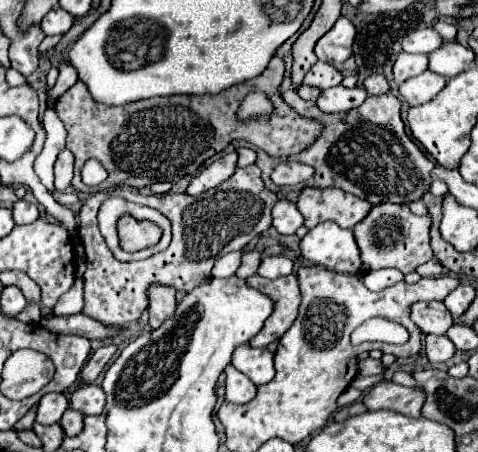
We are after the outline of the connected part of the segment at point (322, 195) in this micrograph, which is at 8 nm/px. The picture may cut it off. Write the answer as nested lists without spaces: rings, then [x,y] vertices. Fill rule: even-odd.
[[[305,187],[297,199],[297,209],[305,217],[305,227],[315,227],[321,221],[335,221],[343,229],[353,229],[367,213],[371,203],[341,189]]]

